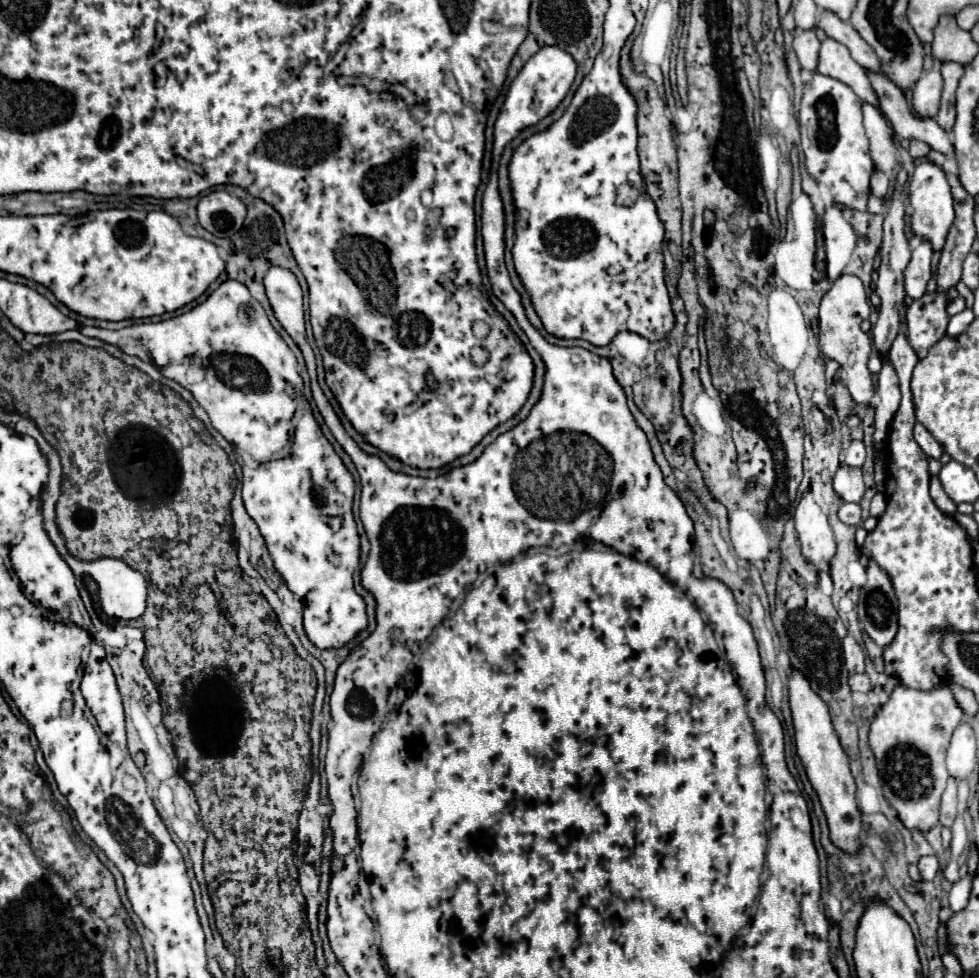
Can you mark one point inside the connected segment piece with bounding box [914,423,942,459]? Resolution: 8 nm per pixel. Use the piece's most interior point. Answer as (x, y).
(930, 446)

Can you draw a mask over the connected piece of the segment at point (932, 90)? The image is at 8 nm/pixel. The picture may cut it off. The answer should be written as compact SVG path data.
M934 67L920 75L920 79L912 87L912 107L920 117L936 117L940 109L940 91L942 91L942 75L940 69Z

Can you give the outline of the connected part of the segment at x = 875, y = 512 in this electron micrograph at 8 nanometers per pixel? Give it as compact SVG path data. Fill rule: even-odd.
M878 491L870 501L870 515L880 517L884 513L884 507L886 507L886 497L884 497L884 493Z

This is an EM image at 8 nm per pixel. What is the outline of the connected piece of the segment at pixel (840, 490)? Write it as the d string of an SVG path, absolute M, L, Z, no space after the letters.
M840 465L840 469L834 475L834 491L844 499L844 501L854 501L860 503L864 495L864 479L862 479L862 469L860 467L848 467Z

